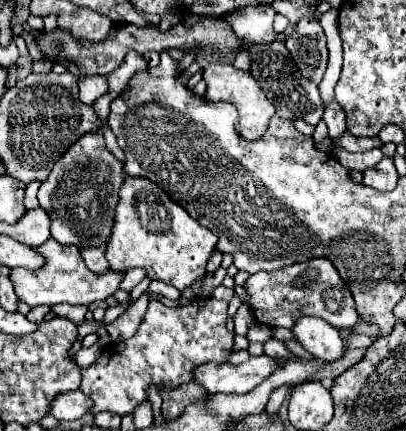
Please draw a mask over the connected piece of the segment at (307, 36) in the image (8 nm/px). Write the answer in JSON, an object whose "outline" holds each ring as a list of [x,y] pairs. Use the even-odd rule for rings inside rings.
{"outline":[[[302,18],[296,32],[286,38],[286,48],[302,76],[306,76],[312,84],[320,84],[328,62],[326,36],[322,26],[310,18]]]}

